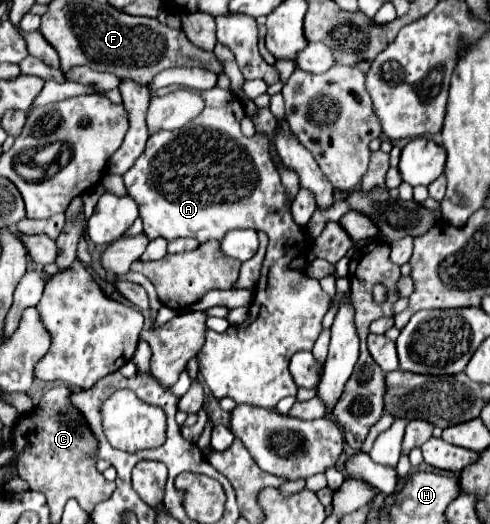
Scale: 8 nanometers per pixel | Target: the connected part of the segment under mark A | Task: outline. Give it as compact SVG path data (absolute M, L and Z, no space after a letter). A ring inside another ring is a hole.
M214 86L214 88L210 88L210 90L196 92L196 94L200 94L200 96L204 98L204 102L206 102L206 108L202 110L202 114L200 114L198 118L194 118L188 126L180 128L180 130L172 130L172 132L162 130L162 132L150 136L148 142L146 142L146 150L140 154L140 158L134 162L134 166L124 174L124 184L126 184L128 194L130 194L130 196L138 202L138 206L140 206L140 218L142 218L144 234L148 236L148 240L154 240L154 238L160 236L160 238L164 238L164 240L168 240L168 242L172 242L172 240L176 240L176 238L196 238L200 244L204 244L204 242L208 242L208 240L218 240L218 242L220 242L220 238L222 238L226 232L236 230L236 228L254 228L254 230L264 230L264 232L268 234L270 244L268 244L266 260L264 260L264 266L262 266L262 272L266 274L266 284L264 284L264 274L262 274L260 280L258 280L258 284L256 284L254 304L252 304L252 310L250 310L246 322L242 322L242 324L238 324L238 326L230 326L224 334L218 334L218 332L214 332L214 330L208 330L208 332L206 332L206 344L204 344L202 350L198 352L198 358L200 358L200 376L202 376L202 380L208 384L208 388L210 388L210 392L214 394L216 400L234 398L238 404L252 404L252 406L262 406L262 408L268 408L268 410L270 410L270 408L274 408L274 406L278 404L278 400L282 400L282 396L296 396L298 388L296 388L296 384L294 384L294 380L292 380L292 376L290 376L290 372L288 372L288 362L290 362L290 358L292 358L296 352L300 352L300 350L312 350L316 338L318 338L320 332L322 332L322 318L324 318L324 314L328 312L328 300L330 300L330 298L328 298L328 294L320 288L318 280L310 278L306 272L288 270L288 264L290 264L296 256L306 254L306 244L308 244L308 242L306 242L306 232L302 232L302 230L296 232L296 224L294 224L294 220L292 220L292 216L290 216L290 210L286 208L284 186L280 184L280 176L274 172L274 164L272 164L270 154L268 154L268 140L266 140L262 134L256 134L254 138L246 138L246 136L240 132L240 120L242 120L242 116L244 116L244 106L242 106L242 102L240 102L238 98L232 96L230 90L222 90L222 88Z

